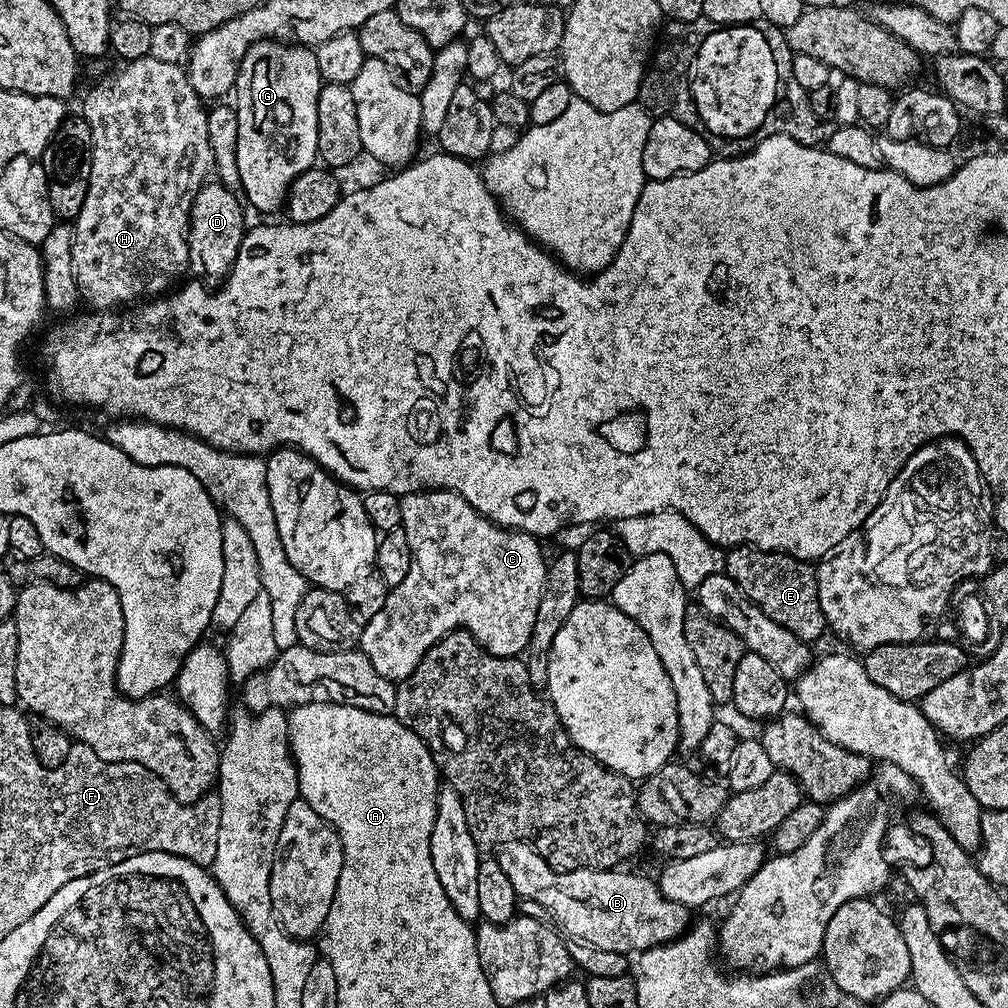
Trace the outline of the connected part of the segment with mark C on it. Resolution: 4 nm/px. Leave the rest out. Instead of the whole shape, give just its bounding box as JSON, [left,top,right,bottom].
[359,490,548,682]

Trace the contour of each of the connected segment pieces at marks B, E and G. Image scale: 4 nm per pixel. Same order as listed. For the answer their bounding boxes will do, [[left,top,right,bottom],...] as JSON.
[[499,842,690,954],[724,546,826,642],[236,38,322,212]]

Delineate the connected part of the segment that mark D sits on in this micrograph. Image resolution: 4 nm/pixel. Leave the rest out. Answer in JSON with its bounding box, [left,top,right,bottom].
[188,183,246,282]

